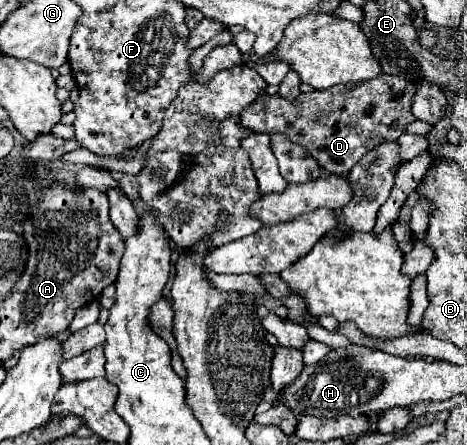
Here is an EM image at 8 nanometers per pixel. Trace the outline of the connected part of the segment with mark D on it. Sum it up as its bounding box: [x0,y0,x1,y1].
[242,74,416,174]

